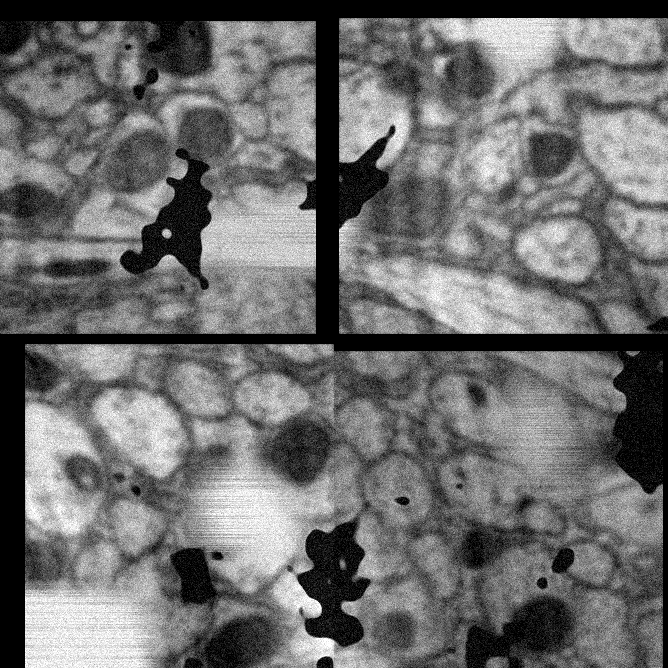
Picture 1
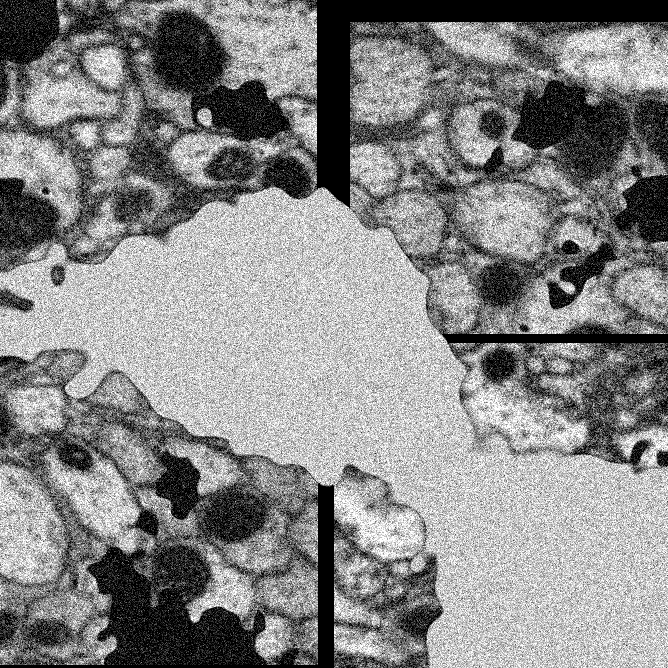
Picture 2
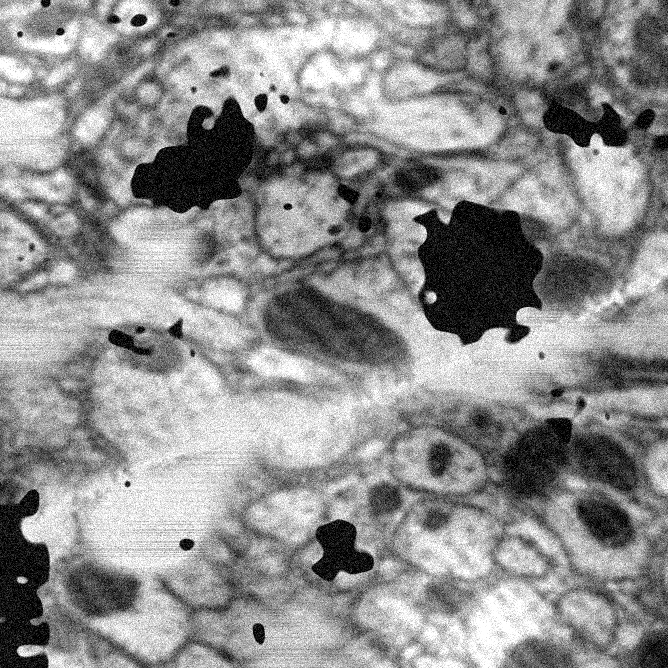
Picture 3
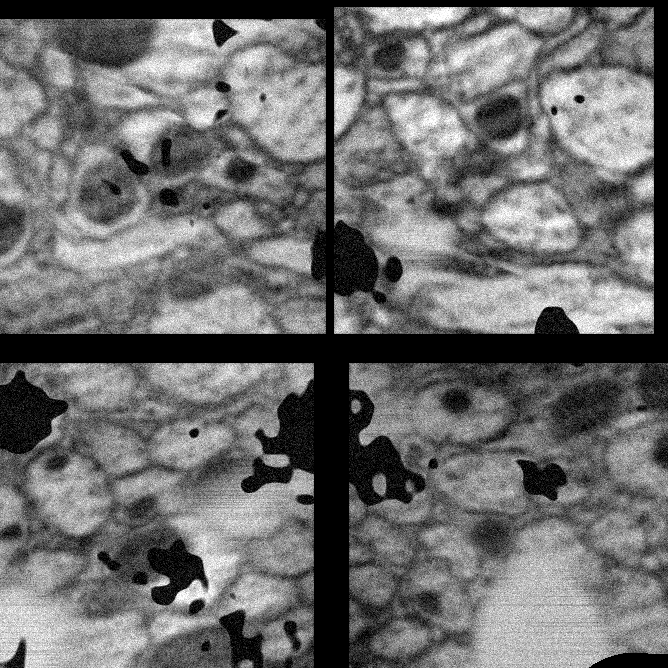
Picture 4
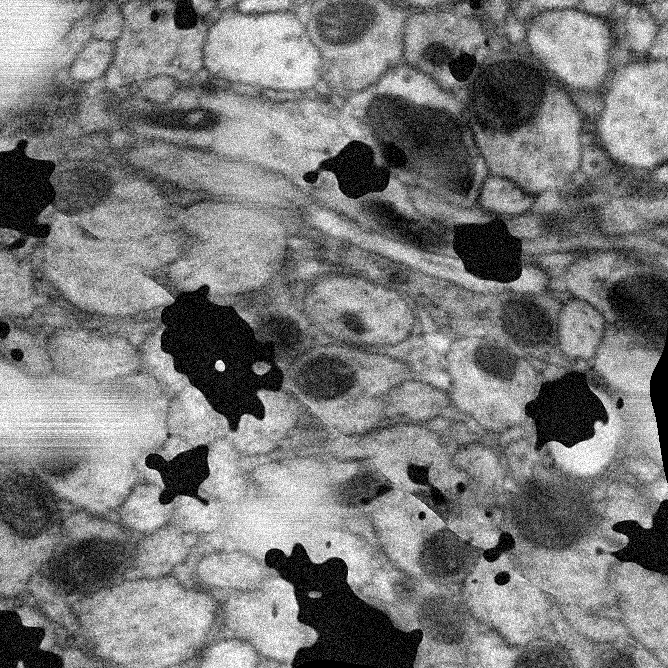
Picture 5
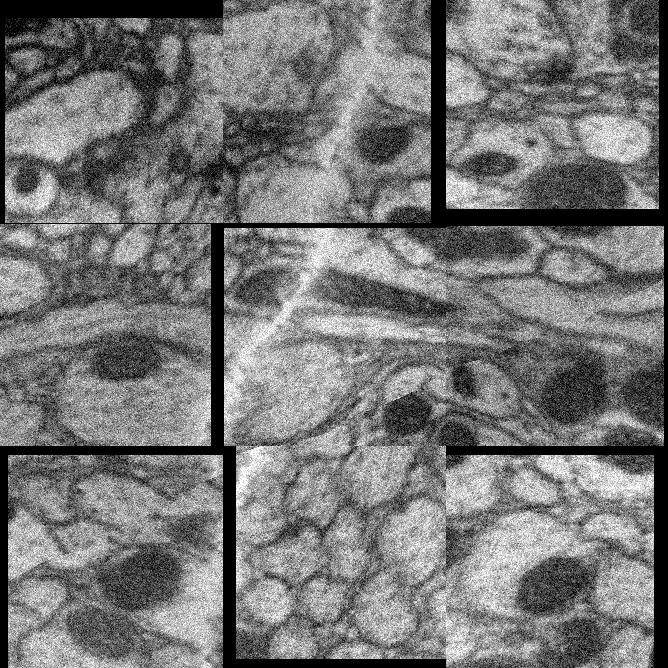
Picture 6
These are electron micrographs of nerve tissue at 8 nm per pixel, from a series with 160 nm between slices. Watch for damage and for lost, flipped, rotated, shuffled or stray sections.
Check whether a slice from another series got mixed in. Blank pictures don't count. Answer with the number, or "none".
none

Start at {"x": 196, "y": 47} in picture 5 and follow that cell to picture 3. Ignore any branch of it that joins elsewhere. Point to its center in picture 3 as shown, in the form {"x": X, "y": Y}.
{"x": 223, "y": 239}

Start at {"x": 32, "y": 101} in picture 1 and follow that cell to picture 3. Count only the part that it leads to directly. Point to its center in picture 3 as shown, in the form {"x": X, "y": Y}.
{"x": 13, "y": 184}

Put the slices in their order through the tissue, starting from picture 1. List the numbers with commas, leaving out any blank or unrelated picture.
1, 4, 2, 3, 6, 5

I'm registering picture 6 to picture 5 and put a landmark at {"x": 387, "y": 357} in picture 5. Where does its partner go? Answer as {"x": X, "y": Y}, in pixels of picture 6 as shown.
{"x": 506, "y": 431}

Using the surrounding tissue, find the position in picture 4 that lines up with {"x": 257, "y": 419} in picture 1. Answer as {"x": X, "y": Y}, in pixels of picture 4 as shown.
{"x": 177, "y": 469}

